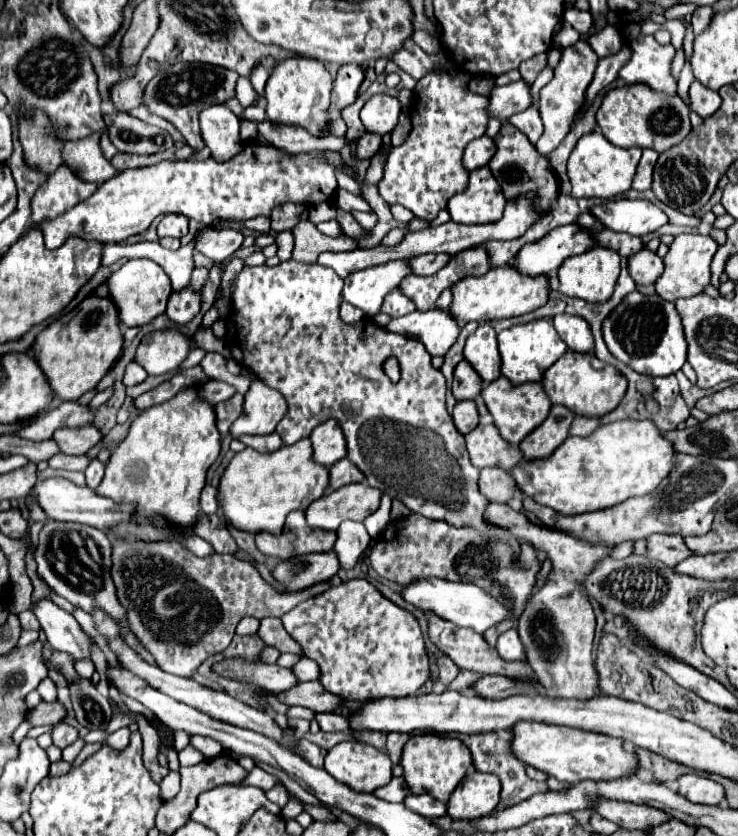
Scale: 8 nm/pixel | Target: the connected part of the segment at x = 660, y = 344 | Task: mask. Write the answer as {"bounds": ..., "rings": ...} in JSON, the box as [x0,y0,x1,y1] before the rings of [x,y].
{"bounds":[602,291,686,377],"rings":[[[638,291],[628,293],[602,323],[604,341],[610,353],[622,363],[630,365],[636,373],[650,377],[672,375],[686,363],[686,337],[682,331],[680,315],[674,303],[660,299],[658,295],[642,295]]]}

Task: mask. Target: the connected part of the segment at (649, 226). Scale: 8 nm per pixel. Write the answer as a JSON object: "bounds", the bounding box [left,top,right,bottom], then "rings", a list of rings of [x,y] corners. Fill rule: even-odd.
{"bounds":[590,199,668,237],"rings":[[[612,199],[596,205],[590,213],[608,229],[616,233],[630,233],[642,237],[668,223],[668,217],[650,201],[644,199]]]}

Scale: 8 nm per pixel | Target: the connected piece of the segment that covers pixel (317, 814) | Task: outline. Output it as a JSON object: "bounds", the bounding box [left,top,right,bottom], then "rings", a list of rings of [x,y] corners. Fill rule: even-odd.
{"bounds":[302,803,334,819],"rings":[[[302,803],[302,805],[304,805],[304,811],[312,815],[312,819],[334,819],[334,815],[322,805],[308,805],[308,803]]]}

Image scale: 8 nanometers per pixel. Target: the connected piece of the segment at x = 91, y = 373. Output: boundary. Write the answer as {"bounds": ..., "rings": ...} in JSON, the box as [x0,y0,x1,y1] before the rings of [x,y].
{"bounds":[34,293,122,401],"rings":[[[96,293],[88,295],[80,303],[78,313],[66,313],[54,323],[50,323],[36,339],[34,353],[54,395],[62,401],[76,401],[84,393],[92,391],[98,381],[112,369],[122,353],[122,331],[118,319],[118,307],[110,297],[100,297]]]}

